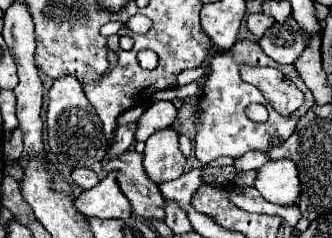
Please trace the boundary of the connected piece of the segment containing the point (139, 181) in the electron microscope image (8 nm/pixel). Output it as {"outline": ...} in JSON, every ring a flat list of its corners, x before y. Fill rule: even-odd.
{"outline":[[122,153,116,159,102,161,102,169,106,173,110,171,116,173,116,181,126,199,130,201,134,215,144,219,164,219,162,215,164,197,158,185,144,175,140,153]]}

